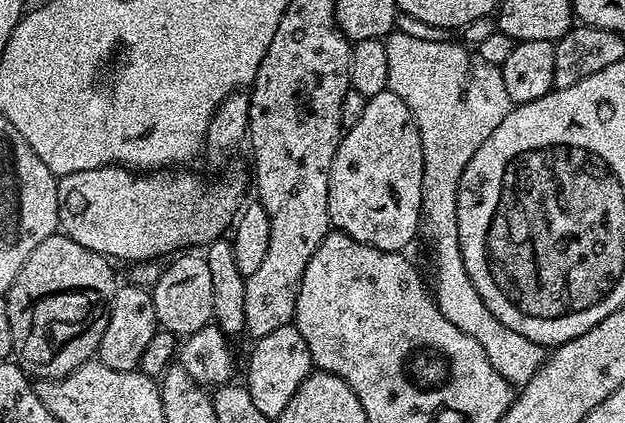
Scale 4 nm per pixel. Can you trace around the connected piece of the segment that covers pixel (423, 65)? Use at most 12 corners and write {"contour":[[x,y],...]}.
{"contour":[[393,30],[387,91],[422,138],[436,305],[523,386],[545,345],[502,326],[458,242],[458,186],[514,106],[499,67]]}

